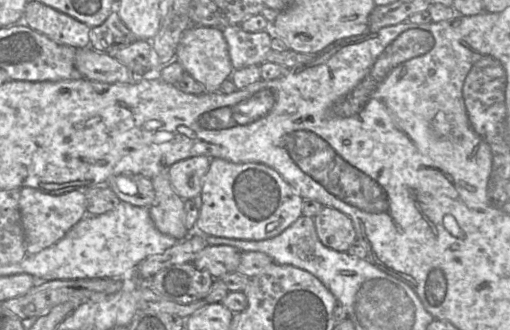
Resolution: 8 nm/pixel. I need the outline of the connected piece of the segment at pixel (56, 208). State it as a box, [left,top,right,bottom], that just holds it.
[19,189,87,254]

